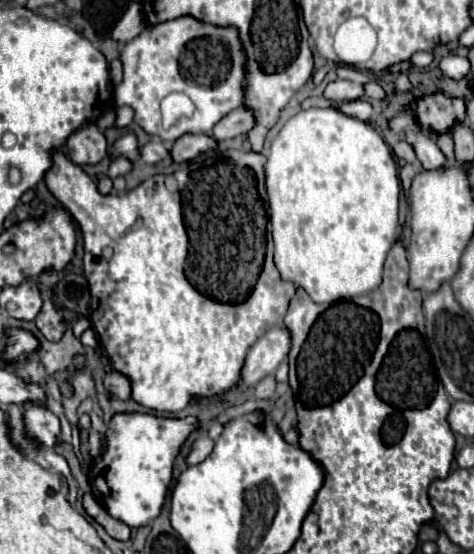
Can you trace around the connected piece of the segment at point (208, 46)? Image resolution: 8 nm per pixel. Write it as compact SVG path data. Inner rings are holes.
M179 16L155 26L147 26L137 38L121 50L123 82L115 88L115 104L135 110L135 124L151 136L165 140L167 132L159 122L159 104L169 92L187 94L197 112L191 132L209 134L213 126L231 110L243 106L247 88L247 56L239 30L233 26L219 28L193 16Z

